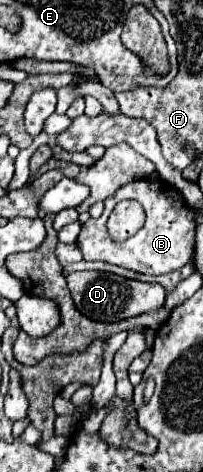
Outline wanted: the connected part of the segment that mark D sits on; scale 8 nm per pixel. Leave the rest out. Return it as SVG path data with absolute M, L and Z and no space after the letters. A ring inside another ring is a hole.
M70 272L66 276L70 296L74 300L74 306L92 320L102 322L118 322L128 316L138 316L148 310L158 310L164 306L166 294L160 284L146 284L136 280L126 280L116 274L106 272Z

